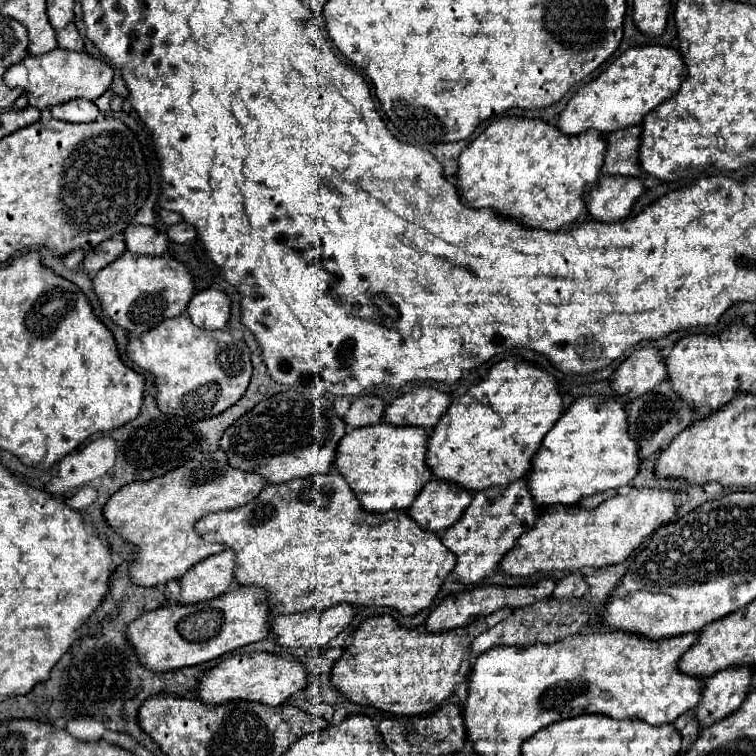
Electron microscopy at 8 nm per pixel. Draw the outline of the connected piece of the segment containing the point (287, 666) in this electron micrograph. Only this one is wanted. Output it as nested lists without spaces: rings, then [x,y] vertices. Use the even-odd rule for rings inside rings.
[[[243,653],[219,661],[197,685],[197,699],[203,703],[229,703],[229,701],[255,701],[269,707],[277,707],[287,701],[293,693],[307,685],[309,673],[297,659],[283,659],[271,653]]]

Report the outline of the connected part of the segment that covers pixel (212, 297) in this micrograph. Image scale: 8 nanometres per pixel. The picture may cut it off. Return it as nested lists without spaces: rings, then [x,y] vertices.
[[[205,289],[191,297],[187,305],[187,315],[201,329],[209,329],[209,331],[225,329],[231,315],[229,303],[231,299],[223,291]]]

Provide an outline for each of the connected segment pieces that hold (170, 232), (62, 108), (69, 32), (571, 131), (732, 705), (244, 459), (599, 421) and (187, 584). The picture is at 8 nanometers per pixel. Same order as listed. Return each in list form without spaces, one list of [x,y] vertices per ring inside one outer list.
[[[177,223],[173,227],[167,229],[167,237],[171,243],[193,243],[195,241],[195,227],[187,225],[187,223]]]
[[[73,99],[71,103],[63,103],[59,107],[49,109],[53,119],[59,121],[69,121],[69,123],[89,123],[99,117],[99,109],[93,101],[85,99]]]
[[[69,23],[65,29],[61,29],[57,33],[57,43],[63,49],[73,49],[73,51],[81,51],[83,49],[83,39],[81,39],[75,23]]]
[[[661,45],[631,47],[621,57],[617,57],[597,79],[583,85],[569,99],[567,107],[559,113],[557,127],[565,135],[579,135],[589,129],[611,133],[623,127],[641,125],[643,117],[649,111],[653,111],[659,103],[667,101],[679,91],[685,75],[687,67],[683,59],[679,59],[677,49]]]
[[[731,667],[705,679],[701,699],[695,705],[695,721],[699,727],[709,727],[725,719],[743,703],[751,685],[751,667]]]
[[[285,391],[257,403],[249,413],[227,427],[219,447],[231,467],[259,473],[267,483],[275,485],[297,477],[329,473],[337,443],[343,435],[345,423],[335,415],[331,401],[299,391]]]
[[[585,395],[573,401],[543,437],[539,451],[531,459],[527,489],[537,507],[577,507],[585,497],[629,485],[637,475],[639,463],[635,443],[627,435],[627,413],[623,405],[615,397]]]
[[[227,549],[191,567],[191,571],[187,571],[187,575],[183,575],[183,579],[179,581],[181,587],[179,605],[209,601],[229,591],[229,587],[235,583],[235,579],[231,577],[233,567],[235,555],[231,555],[231,551]]]

